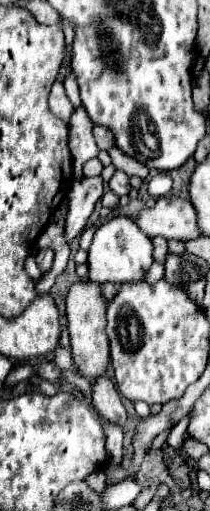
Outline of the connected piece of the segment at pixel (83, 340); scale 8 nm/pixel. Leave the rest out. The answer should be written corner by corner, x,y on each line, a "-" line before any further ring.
80,280
70,286
66,296
66,320
68,320
70,342
72,342
74,364
84,378
94,382
106,372
106,366
110,362
108,336
106,336
106,300
98,284

